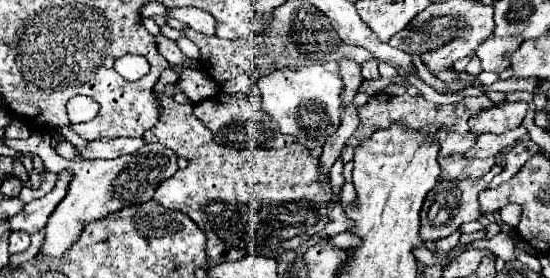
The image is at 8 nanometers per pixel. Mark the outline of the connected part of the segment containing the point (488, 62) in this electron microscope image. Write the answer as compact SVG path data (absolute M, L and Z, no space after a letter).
M486 39L478 49L476 55L482 61L482 71L492 71L492 73L502 73L508 69L508 59L506 55L516 51L520 41L500 41L500 39Z

